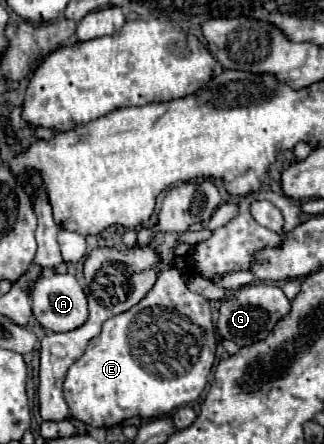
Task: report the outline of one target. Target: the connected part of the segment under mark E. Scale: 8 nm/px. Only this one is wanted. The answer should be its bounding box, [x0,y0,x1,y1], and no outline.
[64,270,216,428]

